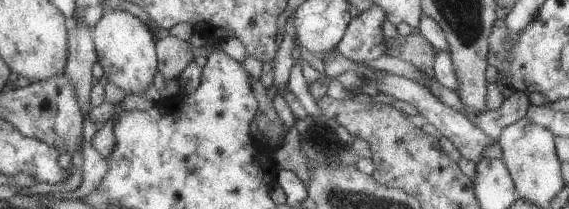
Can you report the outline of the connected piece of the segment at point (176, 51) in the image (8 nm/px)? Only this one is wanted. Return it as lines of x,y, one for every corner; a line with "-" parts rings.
165,36
162,40
157,40
156,48
160,59
159,72
165,81
180,82
179,72
191,62
193,55
190,51
194,40
179,40
175,36

